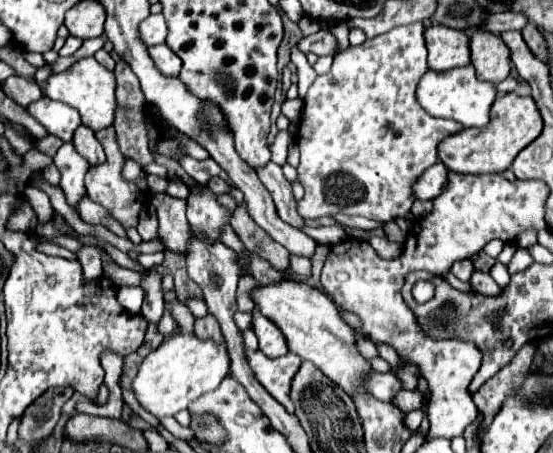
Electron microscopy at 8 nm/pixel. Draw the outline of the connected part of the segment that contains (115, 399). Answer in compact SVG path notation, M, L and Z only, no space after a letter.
M109 389L109 399L105 405L81 405L77 403L75 409L81 413L89 413L89 415L101 415L101 417L119 417L121 415L121 405L123 405L123 397L121 397L121 389Z

